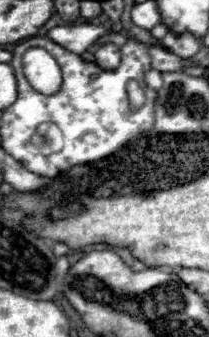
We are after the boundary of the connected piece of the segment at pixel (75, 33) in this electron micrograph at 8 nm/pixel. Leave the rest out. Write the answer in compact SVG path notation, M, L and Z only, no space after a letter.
M63 24L55 26L47 32L47 38L57 42L59 46L65 46L67 50L73 50L75 54L83 54L99 36L103 36L105 28L103 26L93 26L93 24Z

